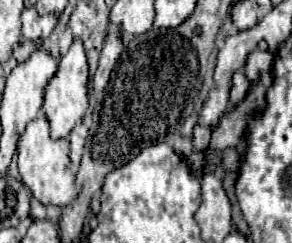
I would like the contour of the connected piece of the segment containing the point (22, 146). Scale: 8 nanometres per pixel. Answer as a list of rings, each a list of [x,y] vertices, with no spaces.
[[[40,113],[30,121],[18,141],[18,169],[26,187],[44,205],[68,205],[76,199],[78,191],[74,187],[74,173],[70,167],[70,143],[66,139],[52,139],[48,117]]]

